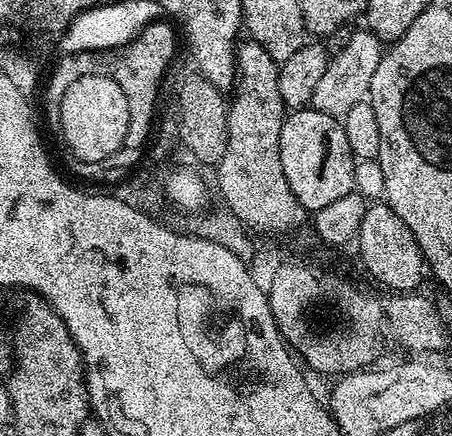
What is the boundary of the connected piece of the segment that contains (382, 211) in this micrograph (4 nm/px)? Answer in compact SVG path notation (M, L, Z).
M372 203L365 208L354 245L360 248L360 261L364 264L365 271L377 281L377 286L393 293L410 293L421 288L424 273L426 277L422 247L418 247L414 231L410 231L410 227L398 219L398 215L387 203Z

